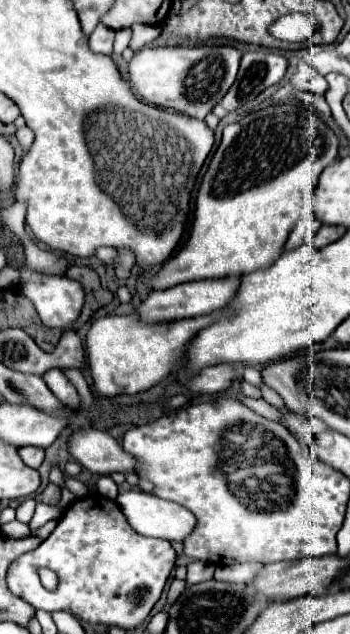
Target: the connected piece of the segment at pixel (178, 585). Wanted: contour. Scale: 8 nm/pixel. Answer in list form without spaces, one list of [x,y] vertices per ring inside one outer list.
[[[174,578],[167,594],[167,601],[164,607],[165,610],[168,610],[169,607],[171,607],[171,605],[178,599],[179,595],[181,595],[181,593],[183,593],[183,591],[185,590],[185,587],[185,580]]]

